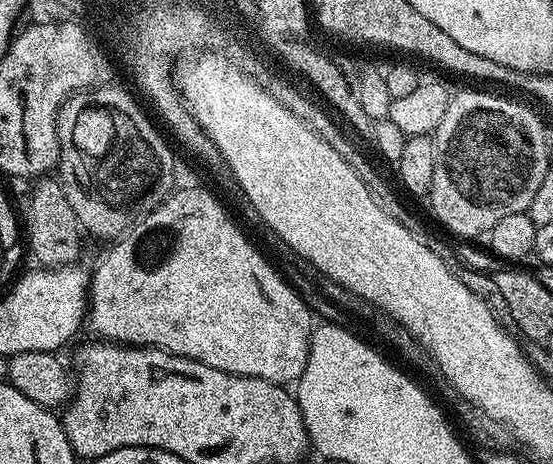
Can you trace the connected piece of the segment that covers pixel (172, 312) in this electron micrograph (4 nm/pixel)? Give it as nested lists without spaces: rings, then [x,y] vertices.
[[[239,225],[234,230],[234,244],[228,252],[228,256],[218,256],[220,264],[196,264],[196,266],[184,266],[184,264],[176,264],[176,260],[169,260],[166,265],[159,266],[155,270],[142,270],[134,263],[134,240],[132,240],[131,230],[127,230],[125,234],[121,234],[119,238],[113,239],[109,243],[110,246],[102,254],[102,259],[95,264],[94,270],[90,274],[90,288],[88,291],[88,326],[95,330],[99,339],[108,342],[117,342],[124,346],[151,346],[157,350],[167,350],[176,356],[184,356],[196,360],[200,364],[208,364],[208,368],[216,368],[220,372],[228,372],[229,374],[239,374],[240,376],[248,376],[249,378],[259,378],[260,380],[268,380],[275,384],[294,384],[301,378],[306,361],[308,360],[308,352],[310,351],[310,335],[312,333],[312,325],[310,326],[310,318],[312,319],[312,311],[306,305],[306,299],[301,293],[299,295],[280,275],[274,271],[274,266],[246,239],[243,227]]]

